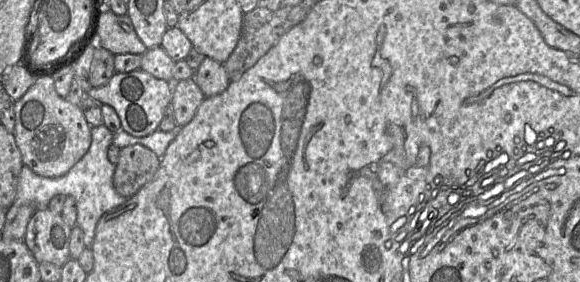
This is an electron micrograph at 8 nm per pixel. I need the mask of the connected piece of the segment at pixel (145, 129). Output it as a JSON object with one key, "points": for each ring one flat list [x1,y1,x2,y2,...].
{"points":[[138,69,128,73,115,73,103,86,92,88,88,95,94,100,114,108,124,131,134,137,145,137,159,129,167,107,171,105,172,83,158,79]]}

